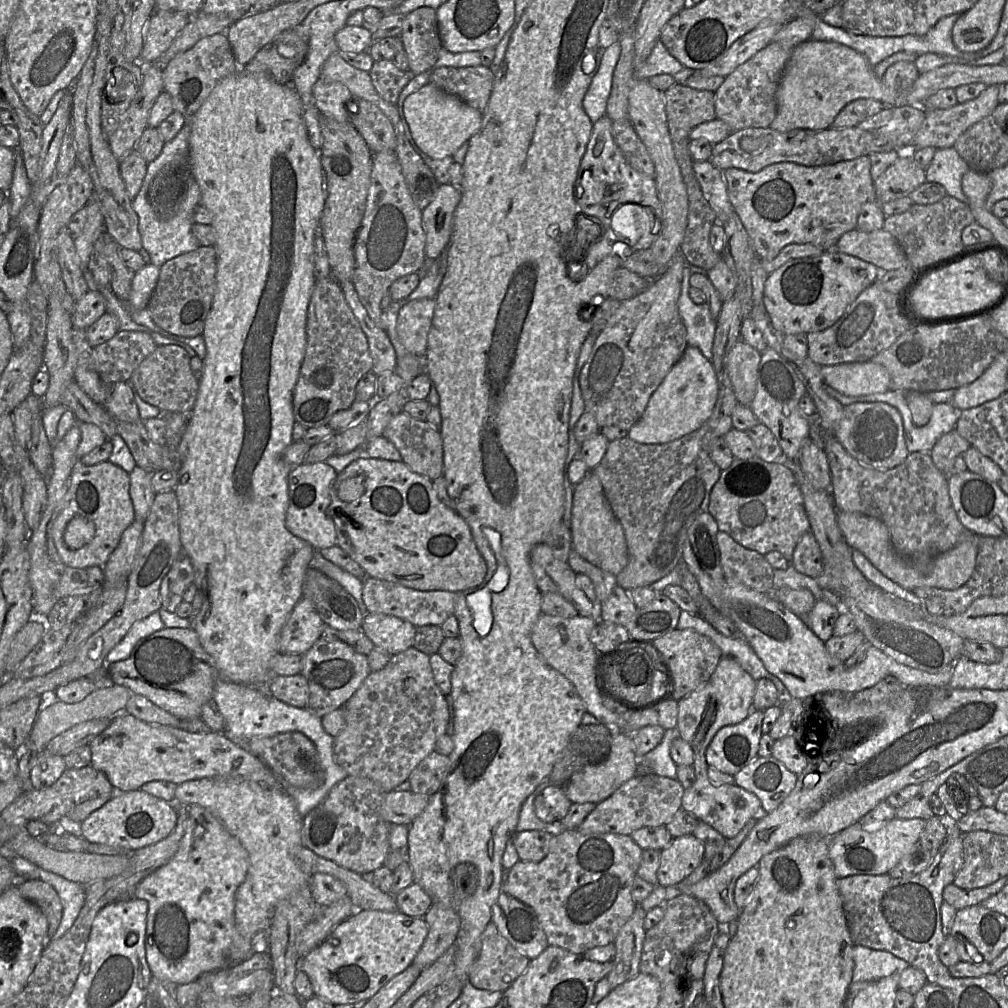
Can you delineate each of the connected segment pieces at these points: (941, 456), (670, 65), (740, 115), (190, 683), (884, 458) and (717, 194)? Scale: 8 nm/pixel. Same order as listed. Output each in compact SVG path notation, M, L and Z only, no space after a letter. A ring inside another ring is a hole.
M953 429L936 442L930 456L934 465L942 473L948 475L953 460L957 456L963 455L970 447L970 443Z
M658 40L643 65L635 71L635 78L648 80L659 74L677 75L684 66L673 57L664 44Z
M770 42L754 56L739 65L724 81L715 94L716 117L724 121L733 132L745 128L770 128L777 114L776 91L792 49L777 42Z
M168 628L141 639L130 656L106 665L112 684L125 686L161 709L180 719L201 716L201 708L212 700L219 673L213 659L205 652L192 628Z
M858 402L844 407L834 435L853 458L876 470L892 469L903 463L909 455L901 414L884 402Z
M694 161L693 171L704 197L716 213L718 223L724 225L735 217L723 173L710 161Z

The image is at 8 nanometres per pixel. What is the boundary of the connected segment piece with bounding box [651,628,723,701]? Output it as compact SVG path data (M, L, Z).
M675 629L664 636L654 639L654 647L664 658L674 678L673 698L677 701L686 697L705 684L714 673L723 653L708 637L693 629Z

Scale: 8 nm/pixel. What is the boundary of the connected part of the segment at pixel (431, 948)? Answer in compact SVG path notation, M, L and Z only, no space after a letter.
M433 902L423 918L428 925L428 934L413 961L422 970L455 943L460 929L460 918L456 911L438 902Z

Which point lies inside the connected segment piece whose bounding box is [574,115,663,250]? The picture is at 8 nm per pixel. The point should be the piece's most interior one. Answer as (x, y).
(606, 181)

